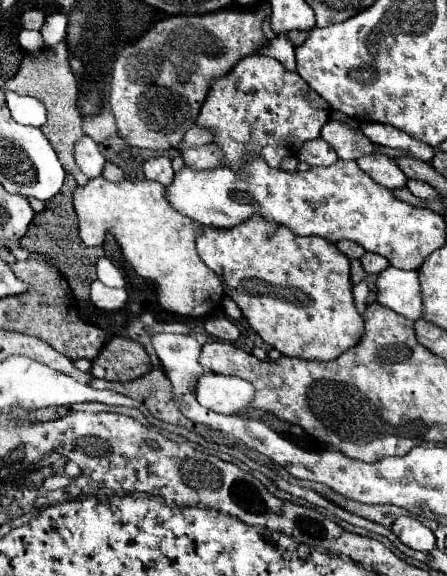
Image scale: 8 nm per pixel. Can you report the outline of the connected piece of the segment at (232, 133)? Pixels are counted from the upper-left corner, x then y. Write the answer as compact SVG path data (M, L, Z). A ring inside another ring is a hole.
M251 55L245 57L227 73L225 77L219 77L211 81L211 91L205 97L205 103L199 111L197 125L203 125L203 129L211 129L215 133L213 143L223 153L223 165L233 167L239 171L245 161L251 161L255 155L261 155L269 167L279 167L279 163L285 157L295 157L305 141L317 139L321 133L321 127L331 117L331 107L323 97L319 97L301 77L297 71L287 71L279 61L265 55Z

